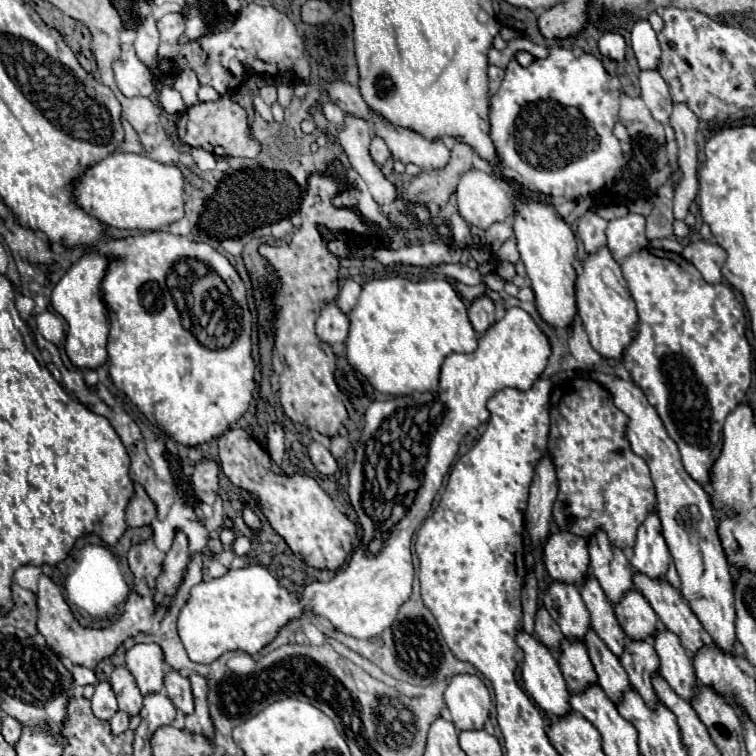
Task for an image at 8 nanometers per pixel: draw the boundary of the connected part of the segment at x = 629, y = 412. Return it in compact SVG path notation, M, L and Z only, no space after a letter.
M592 372L592 378L612 392L614 404L630 418L628 440L632 444L632 450L640 458L644 458L650 468L652 482L656 488L662 536L668 544L668 550L680 574L682 596L690 602L692 612L698 616L698 620L702 622L704 630L710 634L714 644L720 650L734 654L736 652L734 582L732 582L730 566L724 558L724 550L720 546L714 510L708 492L696 480L692 480L692 476L684 470L676 442L668 436L660 416L648 404L644 392L634 382L626 382L616 376L606 376L602 372Z

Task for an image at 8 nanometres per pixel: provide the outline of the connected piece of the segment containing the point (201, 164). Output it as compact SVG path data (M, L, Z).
M190 148L190 154L192 154L192 158L200 170L214 170L214 166L216 166L214 154L206 152L204 148Z

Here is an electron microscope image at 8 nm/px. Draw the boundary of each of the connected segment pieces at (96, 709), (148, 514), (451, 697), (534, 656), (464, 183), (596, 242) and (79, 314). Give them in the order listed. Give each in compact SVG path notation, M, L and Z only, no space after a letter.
M100 680L96 684L96 692L92 696L92 714L96 718L112 718L118 710L116 704L116 696L112 692L112 686L108 684L108 680Z
M134 484L134 496L126 506L126 524L132 528L146 526L152 522L152 518L156 518L154 502L148 498L144 488L140 488L140 484Z
M454 676L444 692L444 700L458 730L484 728L484 722L490 716L492 702L488 688L478 676Z
M520 632L516 638L518 646L524 650L524 664L522 664L522 680L524 680L524 688L526 692L534 698L534 702L552 718L560 718L564 716L564 712L570 712L570 692L568 686L564 684L564 676L560 672L558 660L554 658L554 654L542 644L538 642L534 636Z
M476 168L460 174L456 200L462 218L482 230L488 230L494 222L504 222L514 216L514 196L490 174Z
M586 212L576 222L576 234L582 240L586 254L598 252L600 248L606 246L606 226L608 226L608 220L596 216L594 212Z
M96 252L86 254L70 266L70 270L52 290L52 306L58 314L64 316L70 328L66 334L66 354L70 362L80 370L96 370L108 360L106 354L106 340L110 330L108 306L100 294L100 282L104 278L108 262L110 262L108 256L100 256Z

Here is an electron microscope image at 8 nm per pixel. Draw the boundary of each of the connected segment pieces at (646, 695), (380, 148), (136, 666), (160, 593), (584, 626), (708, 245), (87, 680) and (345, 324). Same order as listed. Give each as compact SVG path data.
M650 638L648 640L630 640L624 656L620 658L624 670L630 676L630 684L642 696L642 700L648 704L648 708L656 708L656 704L658 704L658 696L652 686L652 676L658 674L660 660L658 660L652 644L654 644L654 640L650 640Z
M374 136L374 138L372 138L370 154L372 154L372 158L374 158L374 162L376 162L376 164L384 164L384 162L390 158L390 150L388 150L388 146L386 146L386 144L384 144L384 140L382 140L382 138L378 138L378 136Z
M134 644L130 650L126 650L126 668L136 678L142 694L162 690L164 654L158 644Z
M178 530L176 536L174 536L174 542L172 542L172 548L166 554L164 570L162 570L162 574L158 578L158 584L156 584L156 604L160 604L164 600L164 596L174 596L176 594L178 586L182 584L188 560L190 560L188 538L182 530Z
M552 582L544 594L544 606L568 640L584 640L590 630L590 616L576 586Z
M698 240L698 242L690 242L682 256L694 264L698 268L698 272L702 274L702 278L710 284L718 284L722 282L722 264L726 260L726 252L724 248L720 248L716 242L710 240Z
M72 666L72 678L74 678L74 682L76 684L80 684L80 686L86 686L86 684L96 684L98 682L98 678L96 678L96 674L94 674L94 670L90 670L90 668L84 668L84 666Z
M328 302L316 320L316 334L328 344L336 344L348 338L348 330L350 330L348 316L334 302Z

